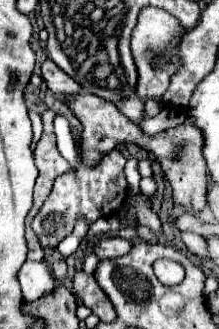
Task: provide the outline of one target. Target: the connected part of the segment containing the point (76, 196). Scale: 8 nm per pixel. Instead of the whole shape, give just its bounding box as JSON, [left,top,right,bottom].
[32,128,128,250]

